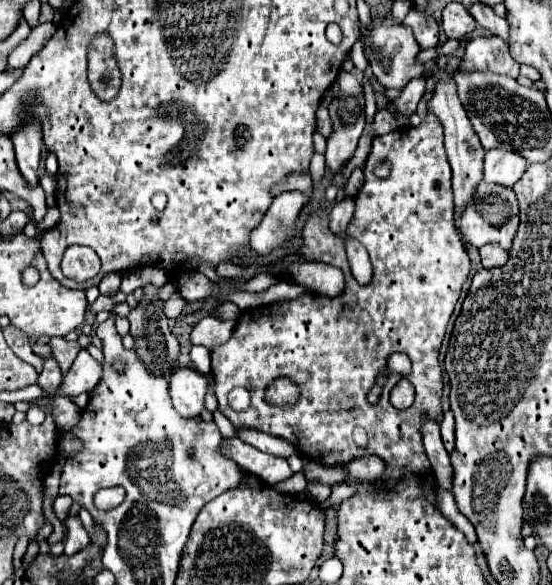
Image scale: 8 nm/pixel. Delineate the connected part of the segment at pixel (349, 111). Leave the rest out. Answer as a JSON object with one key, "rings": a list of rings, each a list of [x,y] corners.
{"rings":[[[342,71],[338,75],[338,87],[340,87],[340,93],[330,103],[332,135],[328,137],[328,149],[326,149],[326,169],[332,177],[336,177],[338,171],[352,159],[352,155],[356,151],[356,145],[358,145],[358,139],[360,139],[360,135],[364,131],[364,125],[366,125],[364,91],[362,91],[362,85],[358,83],[358,79],[352,73]]]}

